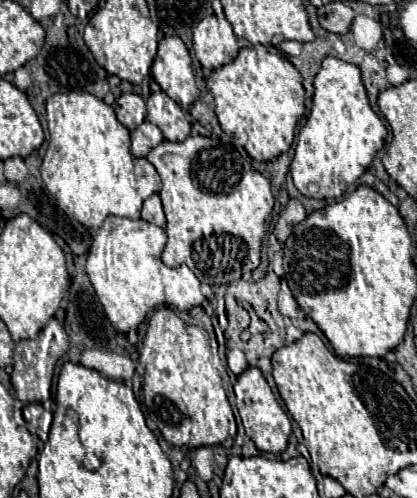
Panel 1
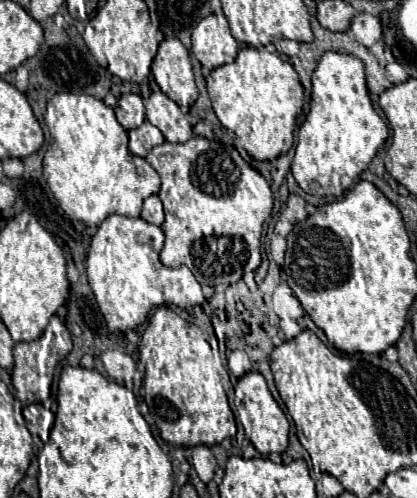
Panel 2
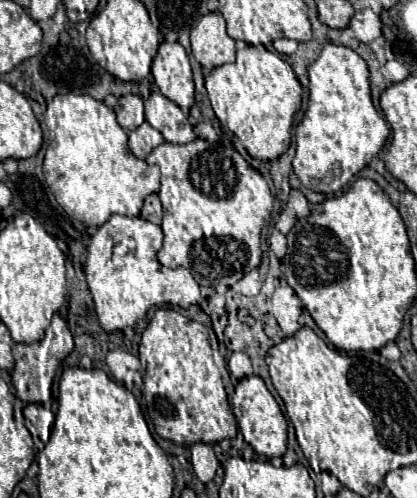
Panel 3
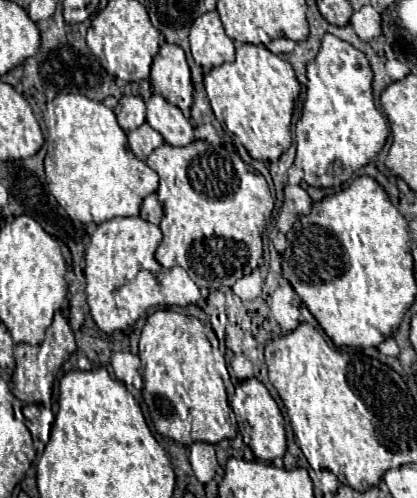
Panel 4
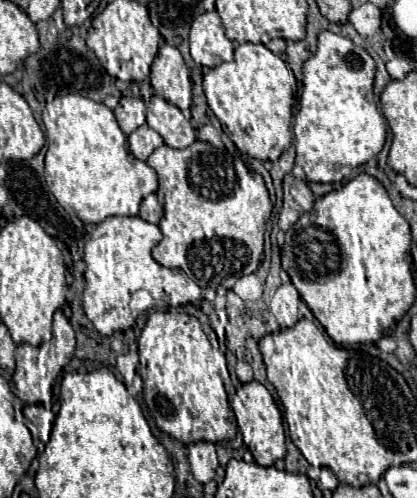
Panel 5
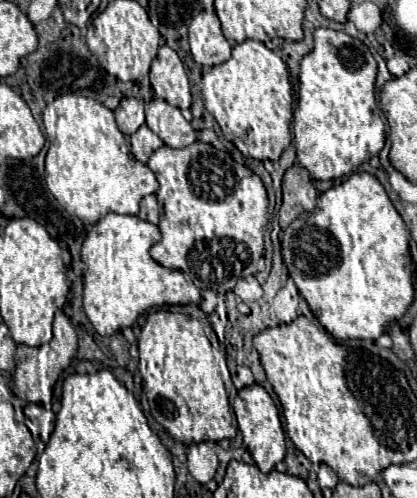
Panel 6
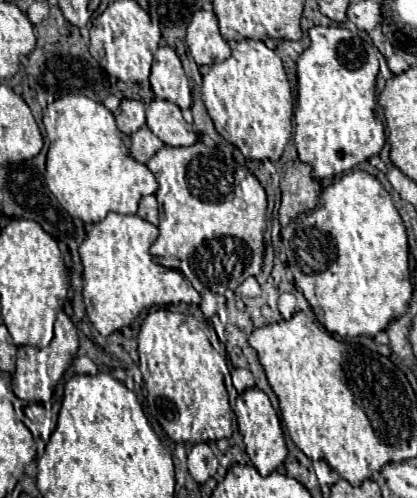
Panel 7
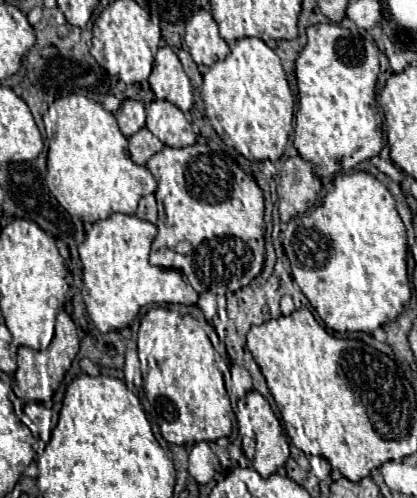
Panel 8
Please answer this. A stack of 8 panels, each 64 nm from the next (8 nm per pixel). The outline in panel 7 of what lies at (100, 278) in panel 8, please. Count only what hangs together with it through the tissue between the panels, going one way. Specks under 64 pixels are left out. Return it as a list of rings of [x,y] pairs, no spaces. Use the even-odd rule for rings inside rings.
[[[110,212],[104,220],[92,226],[86,240],[80,244],[84,264],[84,304],[94,328],[108,336],[128,326],[144,308],[166,304],[198,304],[200,296],[176,270],[152,262],[150,246],[158,238],[158,228],[140,216]]]

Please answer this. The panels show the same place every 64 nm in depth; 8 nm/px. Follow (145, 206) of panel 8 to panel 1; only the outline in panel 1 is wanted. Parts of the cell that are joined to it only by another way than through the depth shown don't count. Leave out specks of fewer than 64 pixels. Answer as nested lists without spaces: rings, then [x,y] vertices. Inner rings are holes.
[[[152,194],[148,200],[144,200],[142,220],[152,222],[152,224],[164,228],[166,218],[164,218],[164,210],[162,210],[162,202],[160,202],[160,196],[158,196],[158,194]]]

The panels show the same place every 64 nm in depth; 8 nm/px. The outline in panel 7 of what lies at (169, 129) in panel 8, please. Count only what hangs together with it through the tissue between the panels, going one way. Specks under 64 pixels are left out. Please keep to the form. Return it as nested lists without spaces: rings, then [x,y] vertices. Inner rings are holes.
[[[152,100],[146,110],[148,128],[166,146],[192,146],[198,142],[194,128],[182,118],[182,110],[168,100]]]

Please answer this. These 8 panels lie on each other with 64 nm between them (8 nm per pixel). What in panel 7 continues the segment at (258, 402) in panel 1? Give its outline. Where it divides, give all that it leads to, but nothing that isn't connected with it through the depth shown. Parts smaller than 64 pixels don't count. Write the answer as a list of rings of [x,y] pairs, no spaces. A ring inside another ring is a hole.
[[[250,388],[238,396],[234,412],[238,416],[238,428],[240,428],[240,434],[244,436],[244,446],[246,446],[246,454],[248,454],[250,462],[256,466],[256,470],[262,476],[272,474],[280,464],[284,464],[284,460],[288,456],[288,448],[284,442],[280,418],[276,416],[268,396],[258,388]]]

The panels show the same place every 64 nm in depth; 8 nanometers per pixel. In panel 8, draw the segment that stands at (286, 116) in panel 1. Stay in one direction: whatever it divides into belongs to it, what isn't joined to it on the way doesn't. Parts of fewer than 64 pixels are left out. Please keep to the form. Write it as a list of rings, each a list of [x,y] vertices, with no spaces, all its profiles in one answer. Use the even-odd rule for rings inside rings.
[[[242,38],[236,42],[226,60],[216,62],[204,74],[204,84],[200,88],[204,100],[206,116],[214,126],[216,134],[224,140],[226,146],[238,150],[248,160],[272,160],[276,162],[283,155],[288,134],[293,129],[294,96],[288,86],[286,74],[282,70],[280,58],[260,40],[260,38]]]

